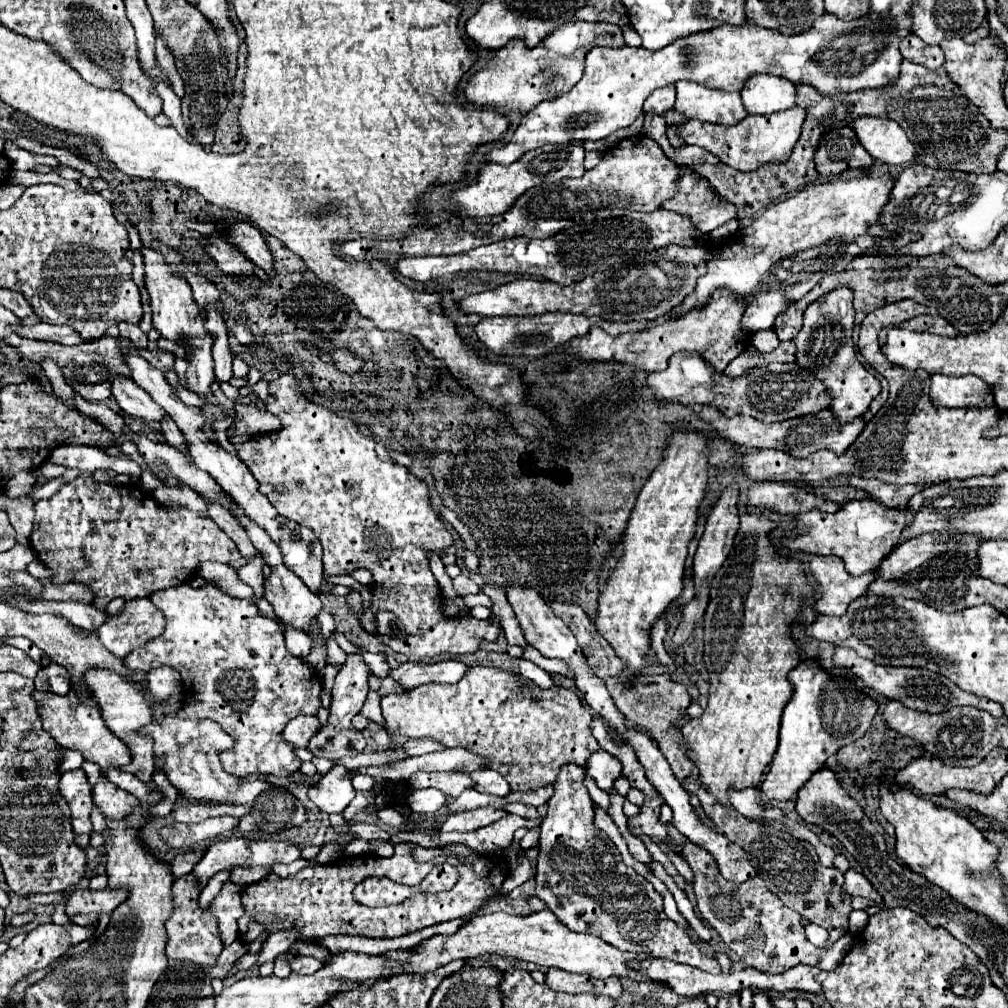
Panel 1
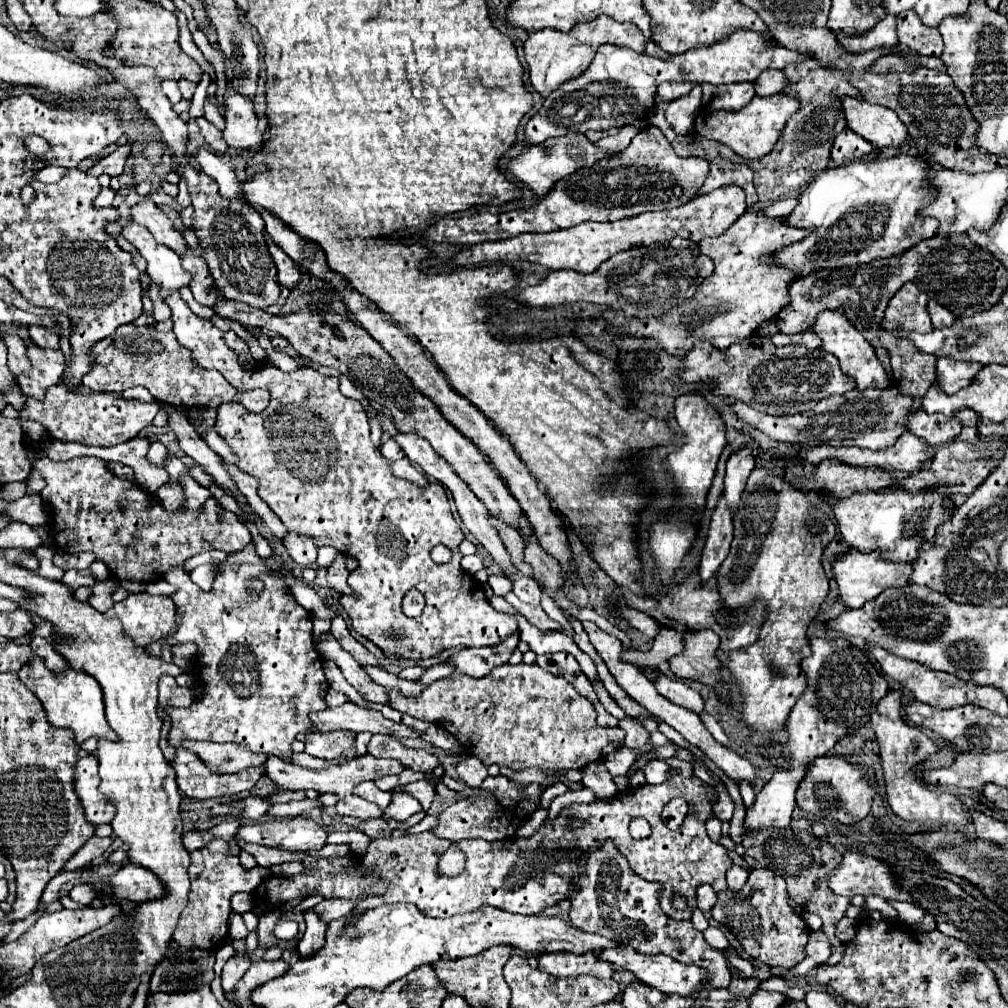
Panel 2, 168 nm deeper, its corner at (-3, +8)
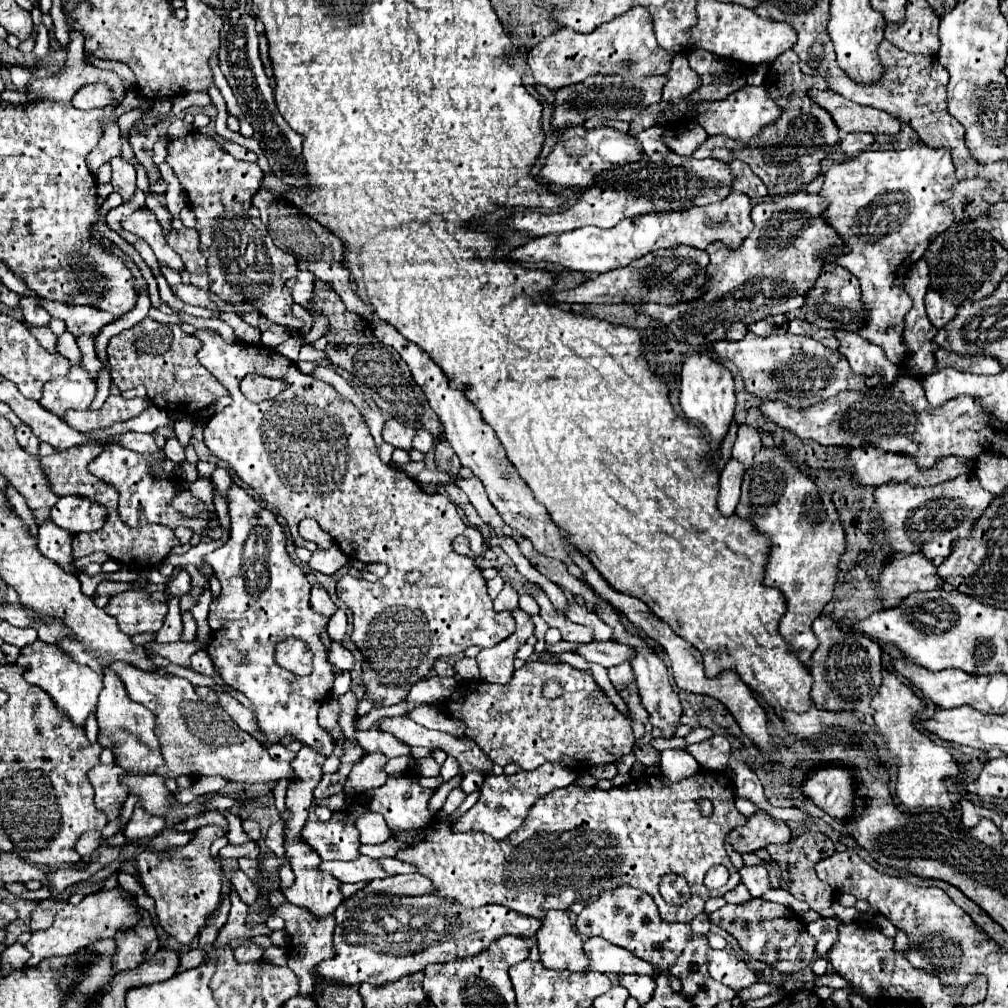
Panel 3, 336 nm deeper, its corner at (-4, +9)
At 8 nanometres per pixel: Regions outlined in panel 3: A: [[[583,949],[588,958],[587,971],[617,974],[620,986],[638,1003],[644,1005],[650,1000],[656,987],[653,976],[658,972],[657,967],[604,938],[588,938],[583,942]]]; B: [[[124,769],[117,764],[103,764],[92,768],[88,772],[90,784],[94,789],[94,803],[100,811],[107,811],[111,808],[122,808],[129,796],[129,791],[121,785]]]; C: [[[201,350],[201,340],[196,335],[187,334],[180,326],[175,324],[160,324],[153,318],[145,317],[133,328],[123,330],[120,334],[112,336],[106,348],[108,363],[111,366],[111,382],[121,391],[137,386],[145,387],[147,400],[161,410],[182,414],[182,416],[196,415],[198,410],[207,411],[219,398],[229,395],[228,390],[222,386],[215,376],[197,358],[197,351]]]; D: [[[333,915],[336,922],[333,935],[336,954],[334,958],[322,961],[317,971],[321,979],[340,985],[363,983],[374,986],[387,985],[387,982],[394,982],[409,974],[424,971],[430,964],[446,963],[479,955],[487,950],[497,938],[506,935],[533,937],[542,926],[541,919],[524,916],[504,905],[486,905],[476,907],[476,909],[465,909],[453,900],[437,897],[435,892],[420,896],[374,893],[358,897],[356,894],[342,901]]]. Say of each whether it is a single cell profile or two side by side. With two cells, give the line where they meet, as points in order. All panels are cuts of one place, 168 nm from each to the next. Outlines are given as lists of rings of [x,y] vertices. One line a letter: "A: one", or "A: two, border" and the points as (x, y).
A: two, border (618, 975), (623, 973), (649, 974), (652, 977)
B: one
C: one
D: one

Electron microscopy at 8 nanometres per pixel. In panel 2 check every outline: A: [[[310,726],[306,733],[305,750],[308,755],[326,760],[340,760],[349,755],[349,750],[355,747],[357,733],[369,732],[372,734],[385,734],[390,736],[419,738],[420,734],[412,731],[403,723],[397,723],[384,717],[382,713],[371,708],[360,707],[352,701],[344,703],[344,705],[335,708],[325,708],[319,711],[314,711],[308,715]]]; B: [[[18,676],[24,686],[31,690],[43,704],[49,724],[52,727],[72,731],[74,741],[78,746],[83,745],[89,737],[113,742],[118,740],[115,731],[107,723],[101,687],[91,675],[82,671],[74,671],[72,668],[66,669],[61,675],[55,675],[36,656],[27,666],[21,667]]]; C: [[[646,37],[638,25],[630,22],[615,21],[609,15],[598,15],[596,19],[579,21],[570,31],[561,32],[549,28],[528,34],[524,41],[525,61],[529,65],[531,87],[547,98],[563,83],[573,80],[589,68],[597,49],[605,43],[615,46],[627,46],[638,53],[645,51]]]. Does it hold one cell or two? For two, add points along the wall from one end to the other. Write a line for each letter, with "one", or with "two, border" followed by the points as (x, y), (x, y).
A: two, border (308, 732), (344, 728), (356, 733)
B: one
C: one

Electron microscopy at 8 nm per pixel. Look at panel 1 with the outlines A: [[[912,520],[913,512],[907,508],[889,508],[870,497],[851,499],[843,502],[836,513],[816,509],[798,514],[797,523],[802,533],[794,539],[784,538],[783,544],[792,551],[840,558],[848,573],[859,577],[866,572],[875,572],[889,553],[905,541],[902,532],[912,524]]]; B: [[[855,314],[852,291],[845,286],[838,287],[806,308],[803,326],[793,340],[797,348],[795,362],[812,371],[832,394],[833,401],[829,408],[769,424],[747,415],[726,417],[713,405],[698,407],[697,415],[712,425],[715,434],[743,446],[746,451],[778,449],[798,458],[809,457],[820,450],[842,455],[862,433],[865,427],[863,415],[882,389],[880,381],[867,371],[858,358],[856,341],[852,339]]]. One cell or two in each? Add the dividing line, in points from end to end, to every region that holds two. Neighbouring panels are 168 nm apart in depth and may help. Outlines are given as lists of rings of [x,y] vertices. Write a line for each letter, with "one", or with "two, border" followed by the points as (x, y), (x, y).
A: one
B: two, border (829, 408), (841, 422), (857, 417), (862, 418)

